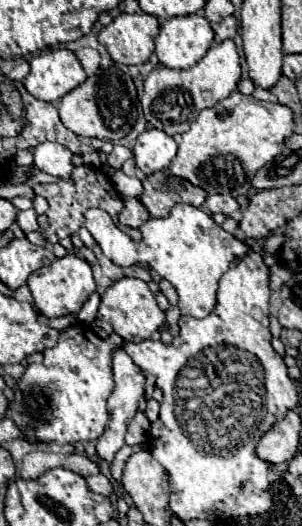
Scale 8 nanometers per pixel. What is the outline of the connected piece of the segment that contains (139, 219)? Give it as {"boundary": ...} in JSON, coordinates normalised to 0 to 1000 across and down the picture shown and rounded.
{"boundary":[[[417,375],[411,378],[411,397],[391,409],[391,416],[397,416],[404,428],[424,428],[424,432],[457,435],[470,424],[483,424],[497,416],[497,409],[477,397],[477,390],[464,390],[464,382],[450,375]]]}

